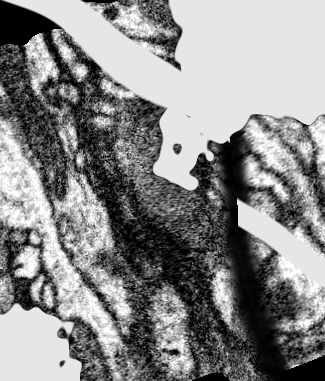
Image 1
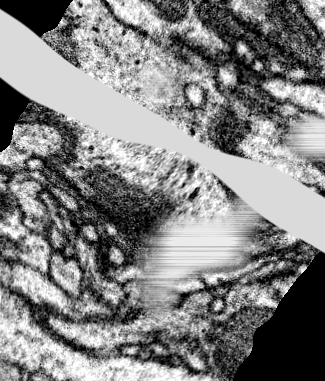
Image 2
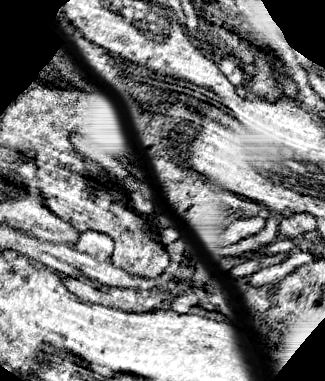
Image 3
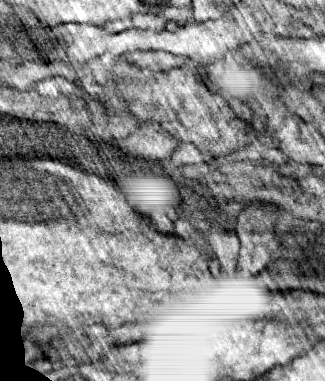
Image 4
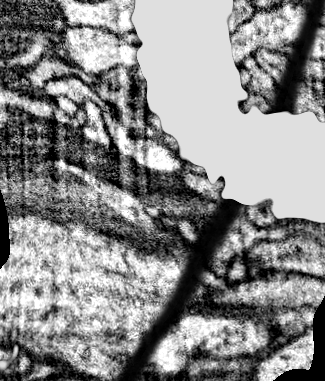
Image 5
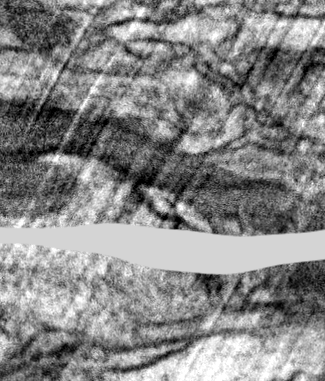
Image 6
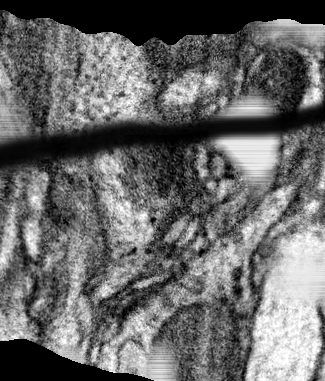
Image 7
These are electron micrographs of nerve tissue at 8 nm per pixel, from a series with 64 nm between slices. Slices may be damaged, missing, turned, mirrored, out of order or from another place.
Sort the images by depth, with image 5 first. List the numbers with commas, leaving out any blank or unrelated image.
5, 4, 6, 1, 3, 2, 7

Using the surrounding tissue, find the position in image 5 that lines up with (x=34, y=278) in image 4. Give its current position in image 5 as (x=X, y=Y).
(x=49, y=283)

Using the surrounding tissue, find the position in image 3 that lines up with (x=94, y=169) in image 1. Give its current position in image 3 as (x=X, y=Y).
(x=225, y=192)

